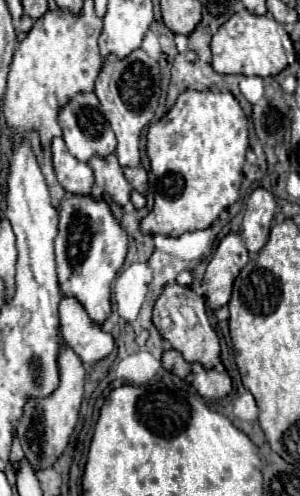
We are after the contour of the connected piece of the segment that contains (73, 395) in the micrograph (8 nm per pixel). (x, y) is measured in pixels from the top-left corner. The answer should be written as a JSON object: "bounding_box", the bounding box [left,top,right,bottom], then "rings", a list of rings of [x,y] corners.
{"bounding_box":[17,341,85,471],"rings":[[[61,341],[61,353],[59,353],[59,385],[57,389],[47,397],[31,397],[27,405],[23,407],[23,417],[19,419],[17,433],[25,451],[25,457],[29,459],[31,467],[35,471],[51,467],[53,461],[63,453],[63,449],[69,443],[69,435],[73,433],[73,427],[77,423],[81,397],[83,397],[83,379],[85,379],[85,367],[75,353],[71,353],[71,347]]]}

